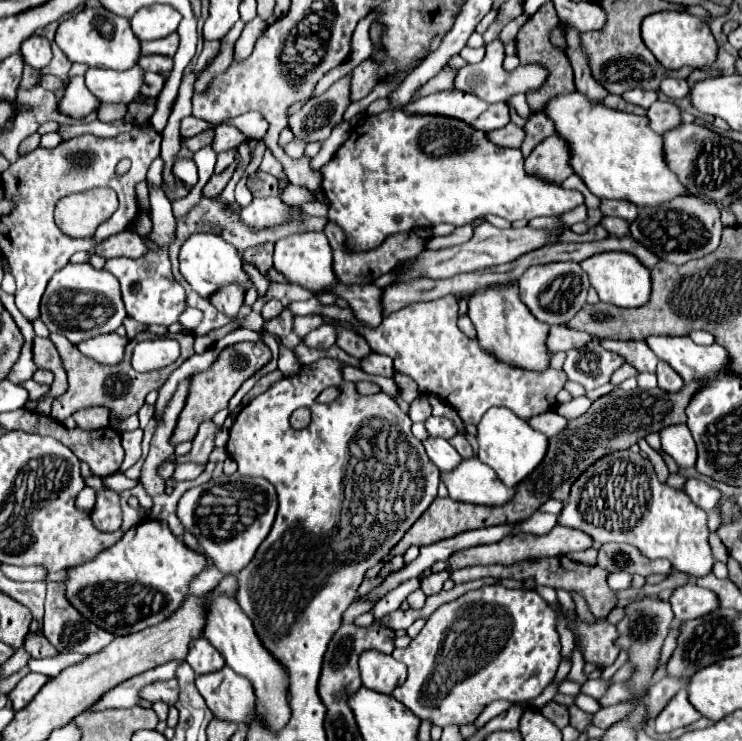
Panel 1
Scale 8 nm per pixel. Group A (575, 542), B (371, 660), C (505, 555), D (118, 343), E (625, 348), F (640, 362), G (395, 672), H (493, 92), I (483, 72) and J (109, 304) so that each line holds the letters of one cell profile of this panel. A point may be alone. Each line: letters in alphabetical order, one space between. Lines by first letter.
A C
B G
D
E F
H I
J

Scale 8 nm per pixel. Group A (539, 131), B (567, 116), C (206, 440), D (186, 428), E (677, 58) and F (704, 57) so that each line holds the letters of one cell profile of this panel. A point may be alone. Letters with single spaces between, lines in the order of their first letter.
A
B
C
D
E F

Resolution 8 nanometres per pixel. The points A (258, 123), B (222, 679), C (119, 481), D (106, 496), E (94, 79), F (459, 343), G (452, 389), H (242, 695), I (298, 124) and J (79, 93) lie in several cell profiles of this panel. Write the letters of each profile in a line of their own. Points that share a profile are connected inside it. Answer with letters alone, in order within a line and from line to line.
A
B H
C
D
E
F G
I
J

